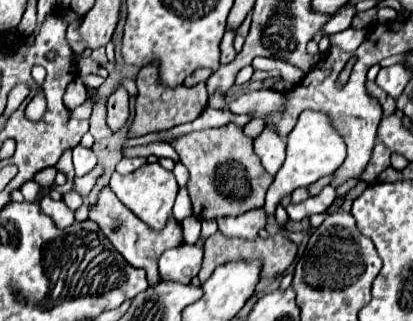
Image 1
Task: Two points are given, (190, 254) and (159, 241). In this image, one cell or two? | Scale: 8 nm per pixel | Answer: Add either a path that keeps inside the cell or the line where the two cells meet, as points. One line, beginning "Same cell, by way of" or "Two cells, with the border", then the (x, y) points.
Two cells, with the border (159, 282), (159, 265), (161, 255), (169, 249), (173, 249), (174, 247), (180, 246), (183, 242)

